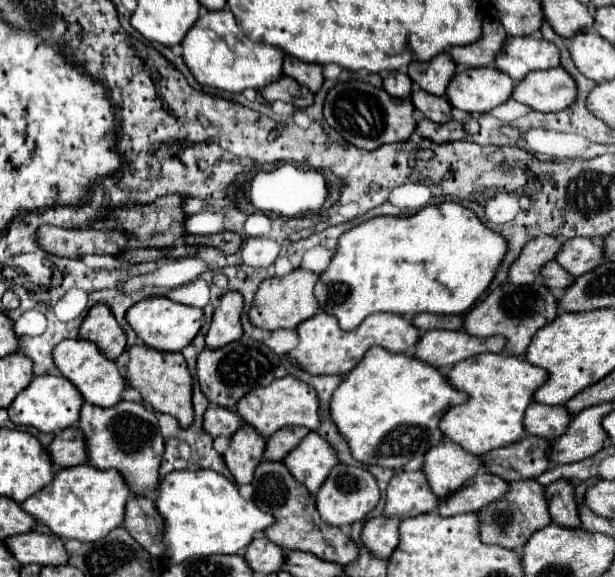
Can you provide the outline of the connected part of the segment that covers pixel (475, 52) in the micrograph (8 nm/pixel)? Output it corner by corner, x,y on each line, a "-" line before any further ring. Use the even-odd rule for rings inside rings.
484,20
482,24
482,36
468,44
468,46
454,46
448,50
448,54
454,58
456,64
466,66
492,66
496,54
502,48
502,42
506,38
506,32
502,28
502,22
498,20

